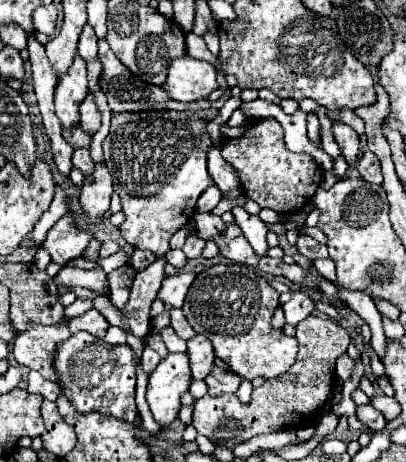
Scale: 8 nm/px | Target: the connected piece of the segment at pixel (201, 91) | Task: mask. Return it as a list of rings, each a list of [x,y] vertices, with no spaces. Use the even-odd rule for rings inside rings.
[[[183,56],[175,58],[169,66],[165,80],[167,94],[177,102],[197,102],[207,98],[217,84],[217,72],[209,62]]]

